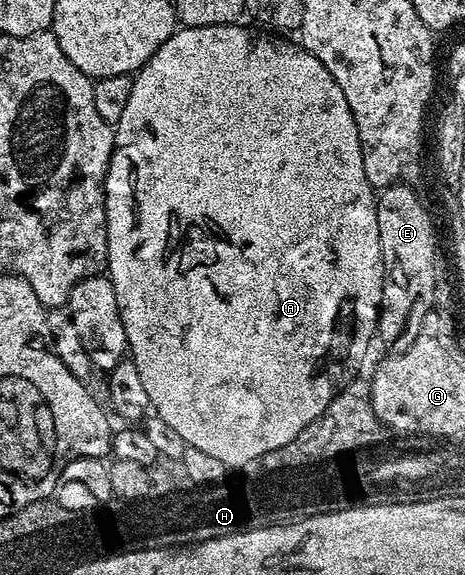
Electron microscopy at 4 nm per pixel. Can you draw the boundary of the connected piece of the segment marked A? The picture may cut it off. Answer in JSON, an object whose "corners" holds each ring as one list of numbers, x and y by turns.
{"corners":[[243,23,233,25,214,25,213,27,179,27,175,34,155,54,140,67,133,77,133,91,125,103,125,111,115,126,115,150,109,163,109,171,105,179,105,211,107,212,107,268,106,276,113,283,113,291,117,291,117,307,121,307,121,323,125,323,125,335,130,360,135,362,137,371,141,374,141,383,149,395,149,403,154,416,161,418,177,435,181,435,184,443,197,447,197,451,205,451,205,455,213,455,213,459,221,459,228,470,235,471,242,465,262,462,269,451,277,451,289,443,309,423,313,423,329,407,329,403,339,390,356,376,359,364,367,353,367,348,377,337,379,328,379,304,383,294,383,256,381,255,381,239,377,231,377,200,376,190,371,188,369,179,365,179,365,163,361,155,361,143,357,135,357,123,353,119,353,111,349,111,349,103,345,103,345,95,341,87,329,75,329,71,302,44,291,41,274,41,271,37,258,37,250,33]]}

